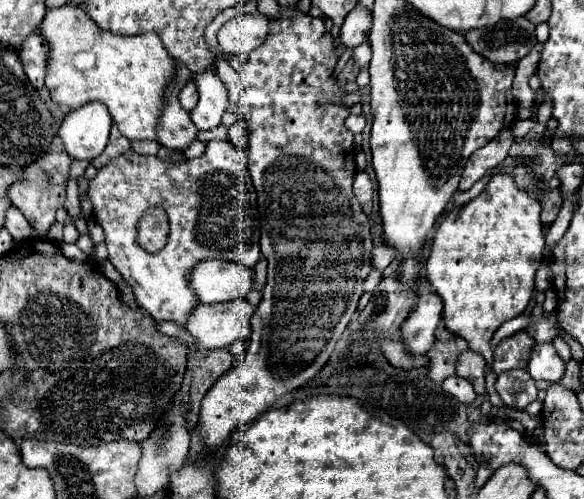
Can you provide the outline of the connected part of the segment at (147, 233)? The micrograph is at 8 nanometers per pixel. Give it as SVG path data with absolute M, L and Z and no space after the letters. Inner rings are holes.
M150 207L140 223L138 223L138 243L148 253L156 253L164 249L164 243L168 239L168 217L164 215L162 207Z

